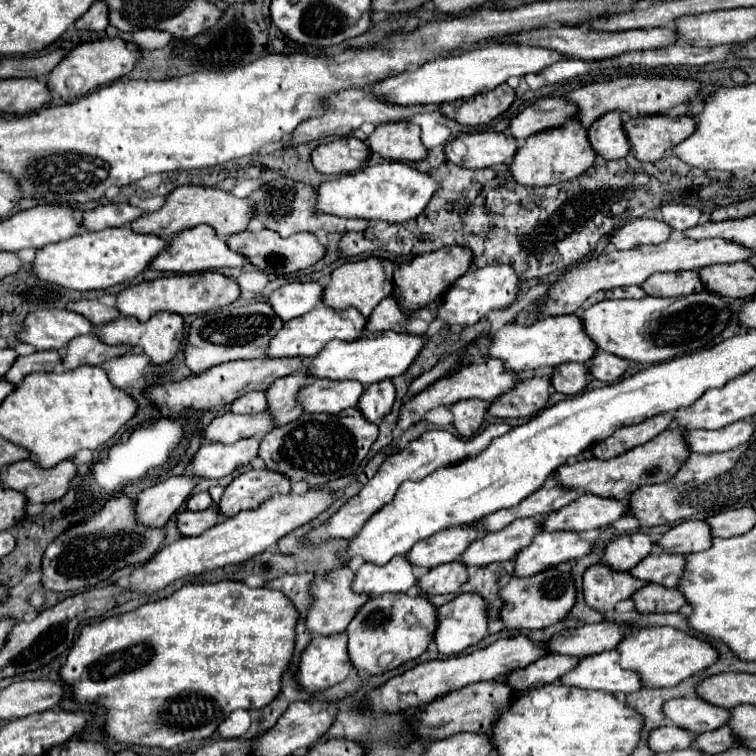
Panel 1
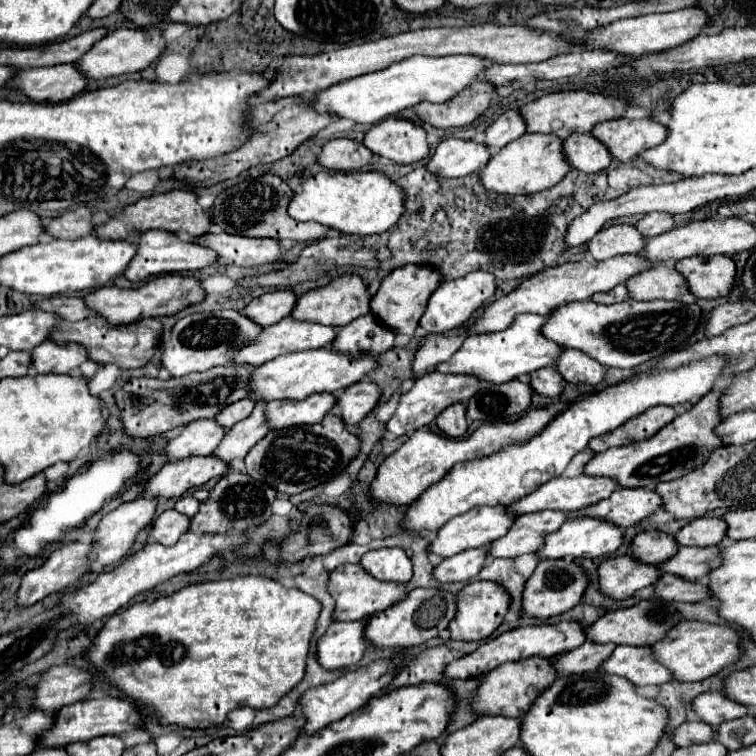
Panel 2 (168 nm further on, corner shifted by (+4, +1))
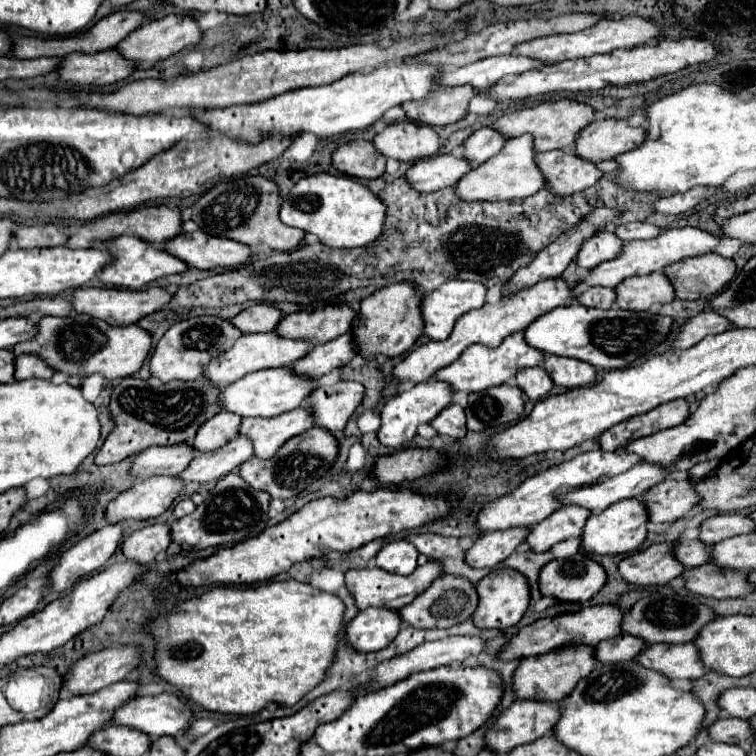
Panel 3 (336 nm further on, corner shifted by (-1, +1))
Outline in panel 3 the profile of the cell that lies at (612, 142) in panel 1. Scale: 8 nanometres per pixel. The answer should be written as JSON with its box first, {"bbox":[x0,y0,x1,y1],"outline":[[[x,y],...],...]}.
{"bbox":[537,149,603,197],"outline":[[[563,149],[537,153],[537,165],[547,179],[547,189],[559,197],[583,191],[599,181],[603,175],[595,163],[585,163],[585,159],[577,159],[573,151],[563,153]]]}

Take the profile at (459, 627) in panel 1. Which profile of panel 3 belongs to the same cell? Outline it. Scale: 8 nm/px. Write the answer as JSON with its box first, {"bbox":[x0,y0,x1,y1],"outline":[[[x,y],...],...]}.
{"bbox":[473,569,529,629],"outline":[[[495,569],[491,571],[487,577],[483,577],[477,585],[477,593],[479,593],[479,607],[473,613],[473,623],[481,629],[509,629],[513,625],[517,625],[529,605],[529,585],[527,579],[513,571],[513,569]]]}

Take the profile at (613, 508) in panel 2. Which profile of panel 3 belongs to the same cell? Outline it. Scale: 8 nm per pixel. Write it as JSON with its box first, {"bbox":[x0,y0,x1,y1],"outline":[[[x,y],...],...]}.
{"bbox":[641,479,699,523],"outline":[[[665,479],[665,483],[657,483],[657,487],[645,491],[641,501],[649,513],[649,523],[671,523],[693,509],[699,495],[691,489],[687,479]]]}

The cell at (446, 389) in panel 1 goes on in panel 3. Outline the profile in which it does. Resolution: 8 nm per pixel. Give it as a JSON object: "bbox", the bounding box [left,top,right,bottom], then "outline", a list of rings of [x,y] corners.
{"bbox":[377,379,455,449],"outline":[[[429,379],[429,381],[417,383],[409,391],[393,395],[381,409],[381,429],[377,433],[379,441],[391,449],[407,447],[411,443],[411,439],[417,435],[417,427],[421,423],[431,423],[445,407],[451,405],[453,393],[455,393],[453,387],[449,387],[447,383],[441,383],[437,379]]]}

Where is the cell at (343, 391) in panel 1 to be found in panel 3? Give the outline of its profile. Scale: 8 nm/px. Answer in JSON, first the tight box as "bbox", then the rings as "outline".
{"bbox":[239,407,313,459],"outline":[[[297,407],[273,419],[243,419],[239,433],[253,441],[257,457],[269,459],[287,439],[307,431],[309,427],[313,427],[313,415],[309,415],[307,407]]]}

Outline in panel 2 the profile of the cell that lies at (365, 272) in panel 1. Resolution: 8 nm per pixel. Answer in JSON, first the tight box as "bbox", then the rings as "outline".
{"bbox":[292,275,370,327],"outline":[[[344,275],[334,279],[330,285],[308,291],[306,295],[302,295],[294,309],[292,309],[292,317],[298,321],[308,321],[308,323],[320,323],[320,325],[332,325],[332,327],[344,327],[350,321],[354,321],[356,317],[368,315],[370,313],[370,293],[364,285],[364,281],[358,275]]]}

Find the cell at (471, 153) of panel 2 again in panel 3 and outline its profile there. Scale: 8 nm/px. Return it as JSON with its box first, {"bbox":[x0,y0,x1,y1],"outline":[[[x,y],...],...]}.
{"bbox":[407,153,473,191],"outline":[[[453,153],[447,155],[437,155],[437,157],[427,157],[417,161],[409,171],[407,171],[407,181],[417,189],[417,191],[439,191],[443,187],[455,185],[461,175],[469,173],[473,167],[465,157],[457,157]]]}

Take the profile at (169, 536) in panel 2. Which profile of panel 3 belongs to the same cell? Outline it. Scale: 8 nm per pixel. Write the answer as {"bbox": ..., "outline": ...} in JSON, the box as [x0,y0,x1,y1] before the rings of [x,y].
{"bbox":[123,523,171,563],"outline":[[[157,523],[131,533],[123,543],[123,553],[133,561],[151,563],[159,553],[167,551],[169,543],[171,527],[167,523]]]}

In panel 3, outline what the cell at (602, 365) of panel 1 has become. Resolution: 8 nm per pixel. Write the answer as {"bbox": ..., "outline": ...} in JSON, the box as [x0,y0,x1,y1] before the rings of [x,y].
{"bbox":[545,355,597,389],"outline":[[[559,355],[545,357],[545,371],[551,375],[555,385],[563,385],[567,389],[593,385],[597,377],[597,369],[593,365],[579,359],[559,357]]]}

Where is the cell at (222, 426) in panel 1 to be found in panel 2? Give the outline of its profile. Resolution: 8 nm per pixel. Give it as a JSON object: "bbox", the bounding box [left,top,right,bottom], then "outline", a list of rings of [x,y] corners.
{"bbox":[162,419,226,461],"outline":[[[200,419],[198,423],[186,425],[178,437],[170,439],[162,453],[172,461],[204,457],[216,449],[222,435],[226,435],[226,431],[218,427],[214,419]]]}

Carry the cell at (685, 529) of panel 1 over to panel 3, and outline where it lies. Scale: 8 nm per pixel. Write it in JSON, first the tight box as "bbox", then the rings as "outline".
{"bbox":[699,513,755,545],"outline":[[[723,513],[723,515],[713,515],[705,519],[699,529],[701,529],[699,539],[705,545],[713,545],[727,537],[751,533],[755,529],[755,523],[747,515],[741,515],[741,513],[733,513],[733,515]]]}

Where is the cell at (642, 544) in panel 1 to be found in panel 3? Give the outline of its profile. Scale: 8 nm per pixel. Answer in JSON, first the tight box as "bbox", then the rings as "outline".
{"bbox":[673,539,709,569],"outline":[[[677,539],[677,545],[675,545],[675,553],[673,553],[679,563],[685,567],[685,569],[691,569],[691,567],[699,567],[703,565],[707,559],[709,559],[709,549],[707,545],[703,545],[699,539]]]}

